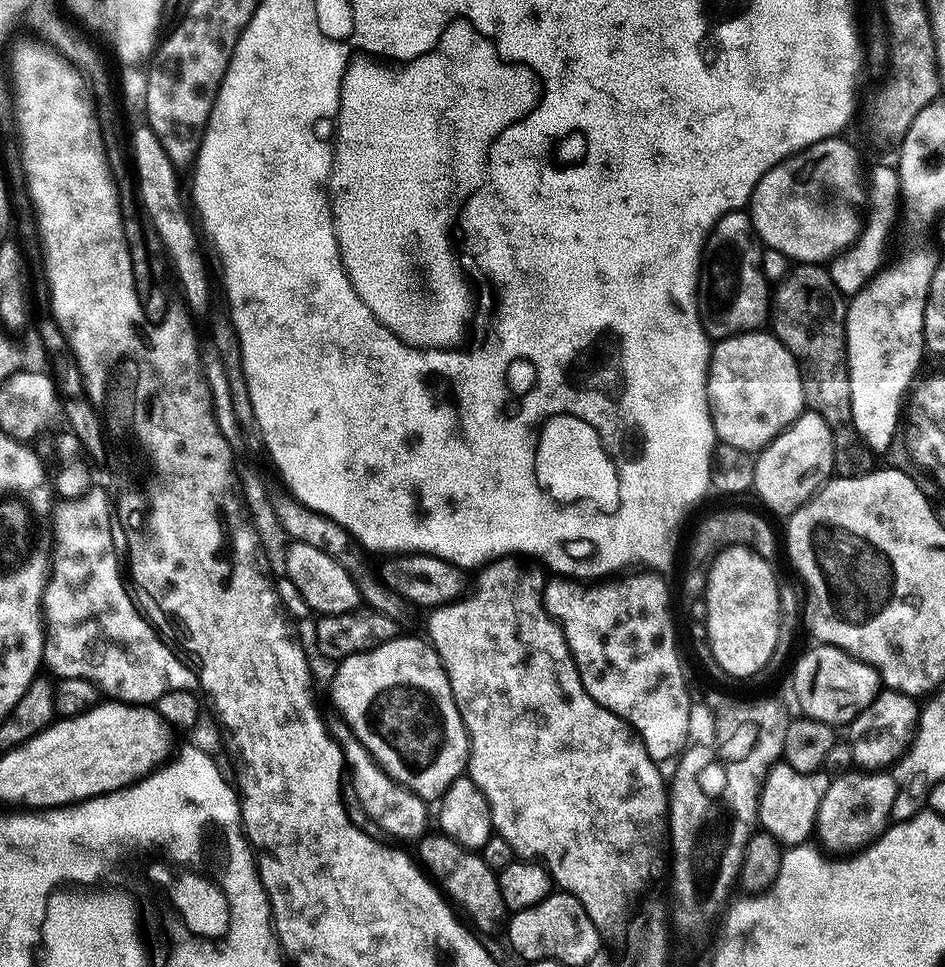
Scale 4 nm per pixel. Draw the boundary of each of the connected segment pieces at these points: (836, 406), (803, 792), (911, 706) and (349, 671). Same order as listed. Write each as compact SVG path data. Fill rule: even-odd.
M796 264L775 285L770 296L770 331L784 343L786 350L790 350L800 366L804 403L833 426L847 425L852 419L847 317L846 297L834 286L828 268L819 264Z
M773 764L760 786L757 802L758 824L765 832L769 832L781 846L803 844L816 830L818 806L822 806L822 798L826 794L830 777L823 770L819 772L799 772L788 764Z
M881 690L874 702L870 702L870 706L866 706L866 710L847 725L846 740L852 745L854 765L864 770L879 770L893 764L911 743L919 719L920 708L913 697Z
M397 634L390 642L382 642L382 646L371 648L365 652L359 652L353 656L347 656L345 660L339 661L335 665L336 673L332 676L332 702L336 706L335 711L345 720L350 726L350 730L358 738L358 742L362 742L362 746L370 752L376 759L376 763L392 777L401 784L402 787L408 788L414 794L418 795L427 802L439 801L440 797L446 794L455 780L462 775L465 775L468 767L468 753L470 751L468 746L468 731L462 722L462 714L456 705L456 699L452 693L450 682L446 678L446 670L442 666L442 662L438 658L438 654L433 650L432 645L428 643L427 639L416 636L404 636L404 634Z

